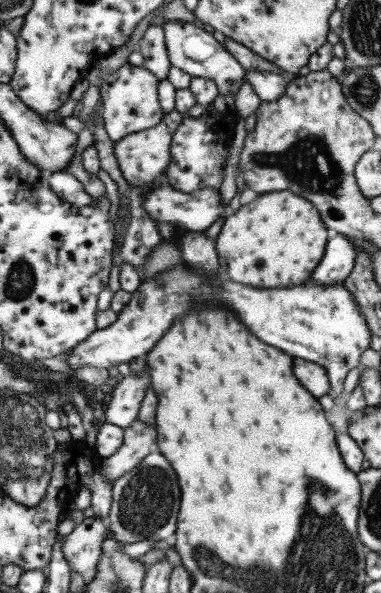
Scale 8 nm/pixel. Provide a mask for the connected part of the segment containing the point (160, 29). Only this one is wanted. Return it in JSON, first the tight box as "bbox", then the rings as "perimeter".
{"bbox":[139,22,173,82],"perimeter":[[[153,22],[144,32],[139,51],[144,57],[144,68],[158,76],[160,82],[168,78],[173,63],[170,61],[166,45],[166,32],[163,26]]]}

